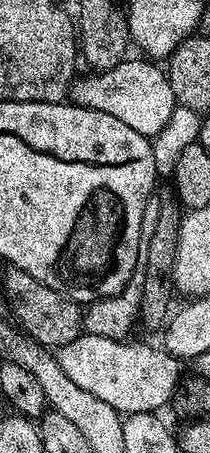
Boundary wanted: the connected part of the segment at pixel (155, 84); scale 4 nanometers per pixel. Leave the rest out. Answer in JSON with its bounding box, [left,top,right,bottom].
[70,57,177,136]

